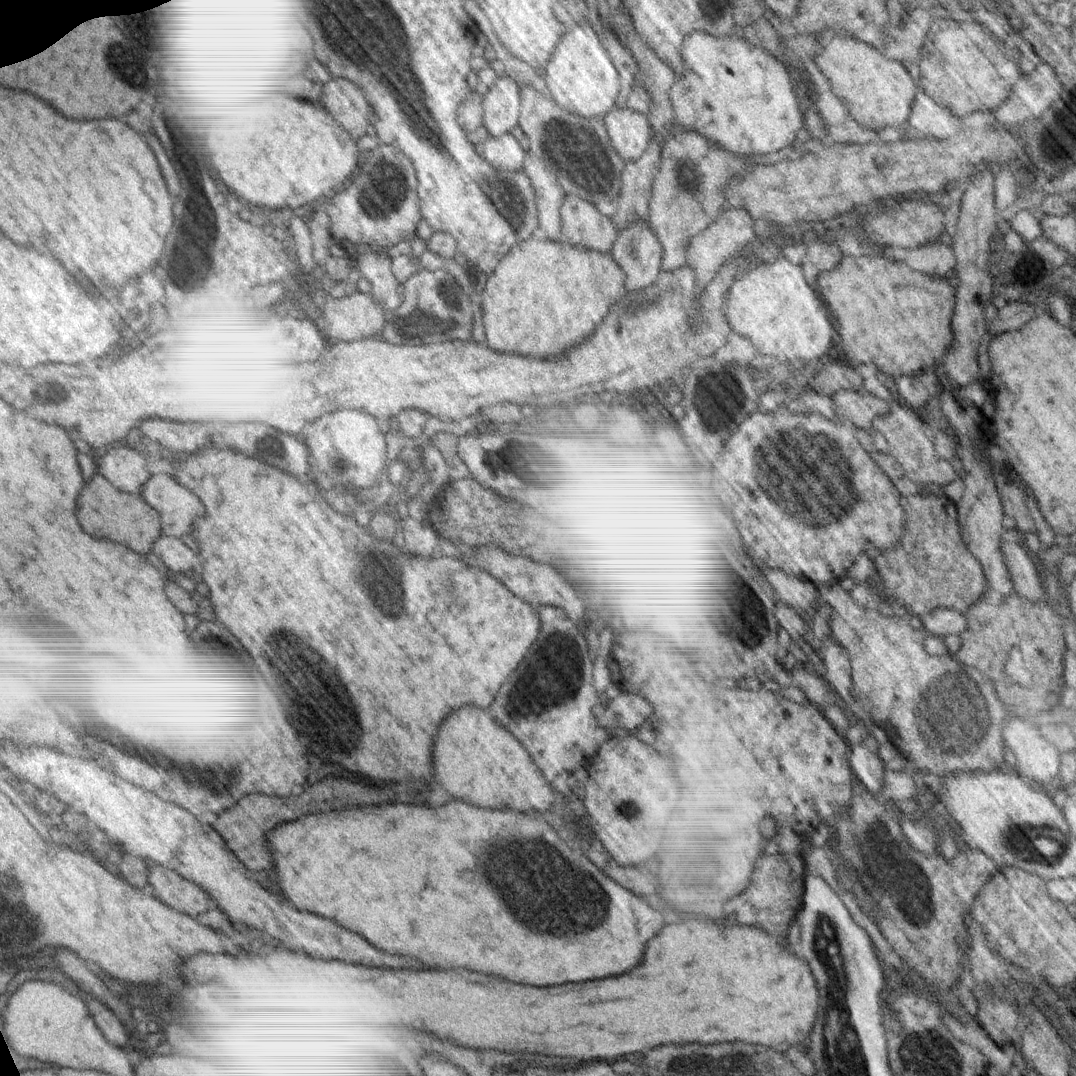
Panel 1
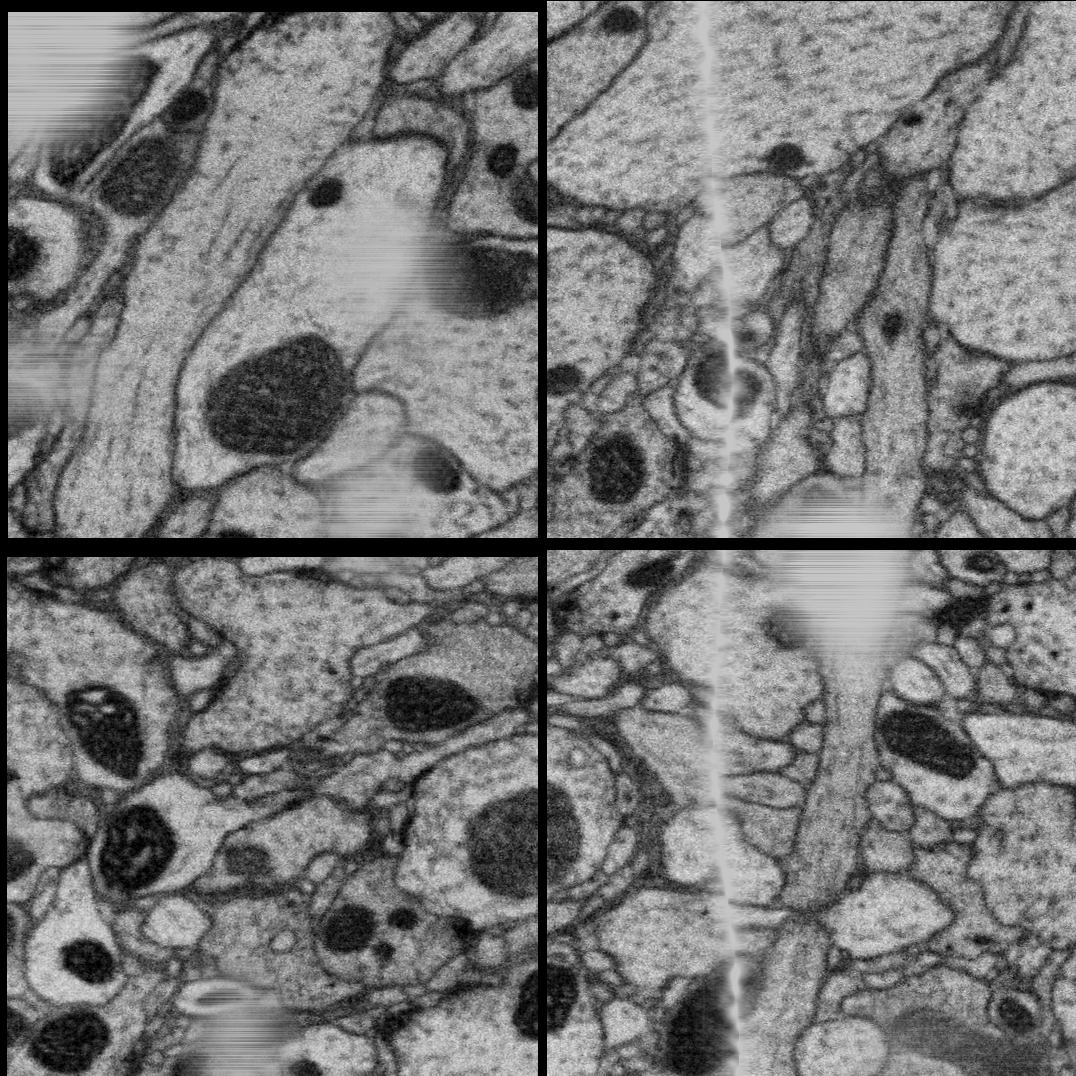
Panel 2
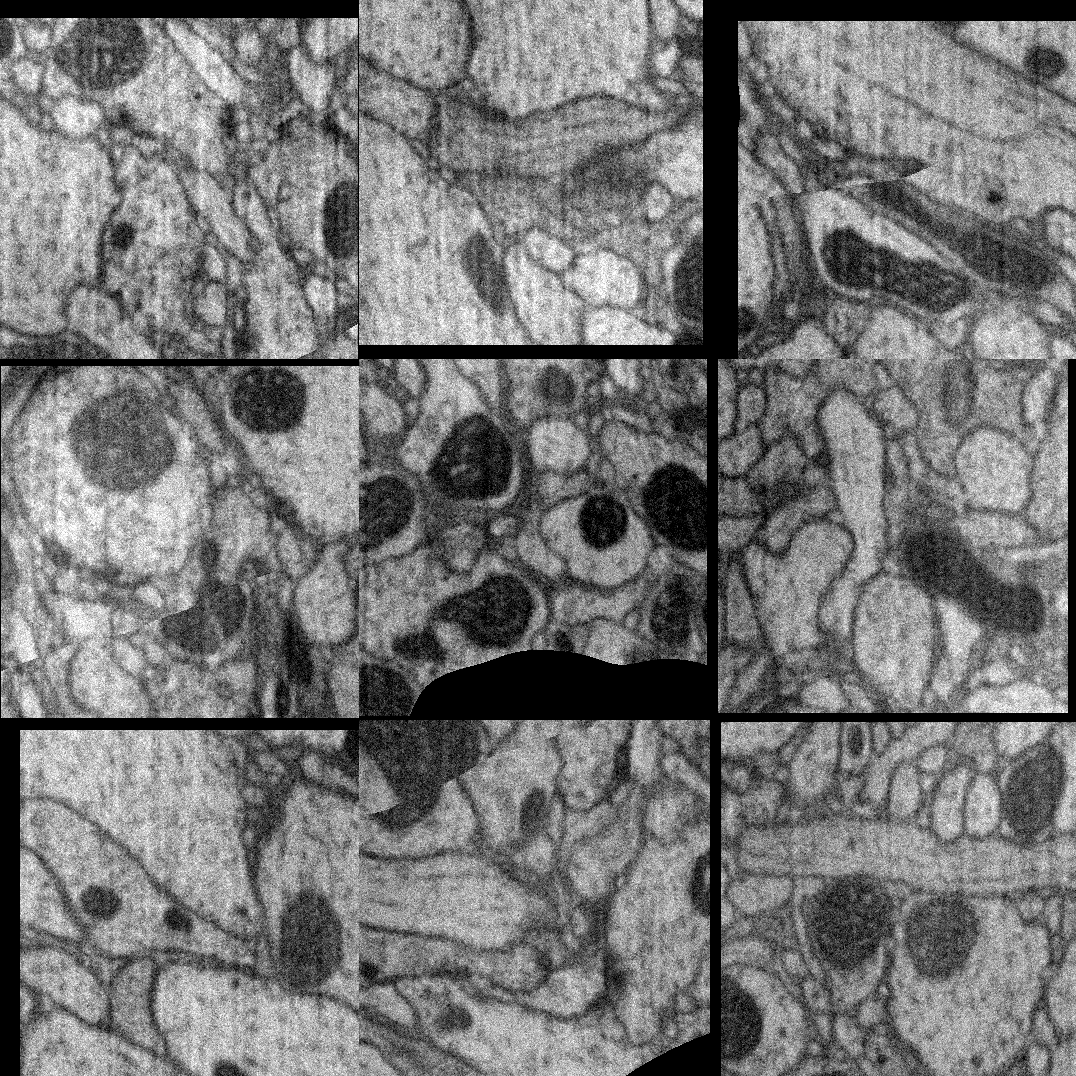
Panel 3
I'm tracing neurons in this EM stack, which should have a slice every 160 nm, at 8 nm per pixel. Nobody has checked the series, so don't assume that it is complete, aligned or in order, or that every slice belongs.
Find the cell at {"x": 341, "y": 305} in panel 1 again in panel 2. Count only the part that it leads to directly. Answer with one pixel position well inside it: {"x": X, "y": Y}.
{"x": 846, "y": 458}

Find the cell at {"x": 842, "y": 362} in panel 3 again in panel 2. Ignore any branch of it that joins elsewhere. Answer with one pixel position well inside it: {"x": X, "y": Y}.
{"x": 943, "y": 868}

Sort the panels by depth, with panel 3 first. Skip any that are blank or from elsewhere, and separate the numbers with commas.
3, 2, 1

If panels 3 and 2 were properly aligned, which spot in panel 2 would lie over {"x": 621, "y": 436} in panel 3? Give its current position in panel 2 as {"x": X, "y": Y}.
{"x": 155, "y": 986}

